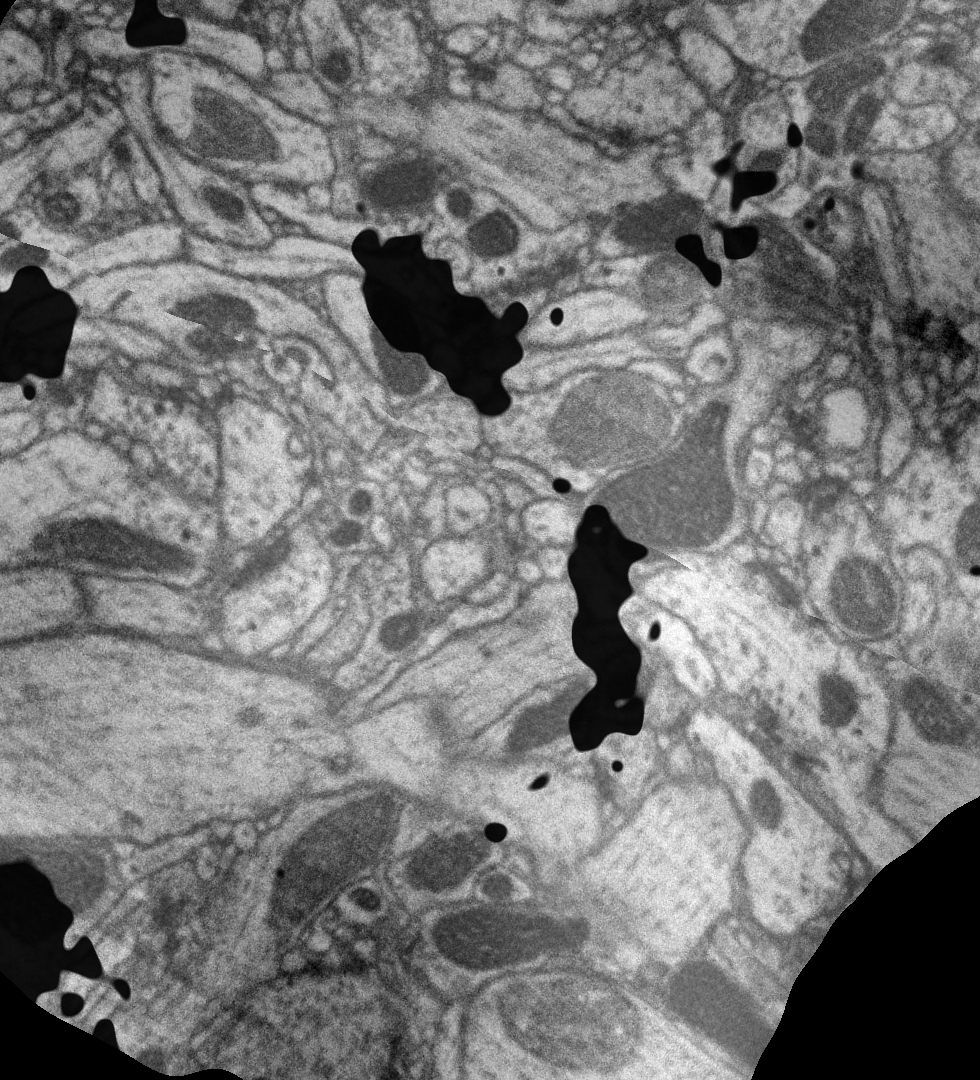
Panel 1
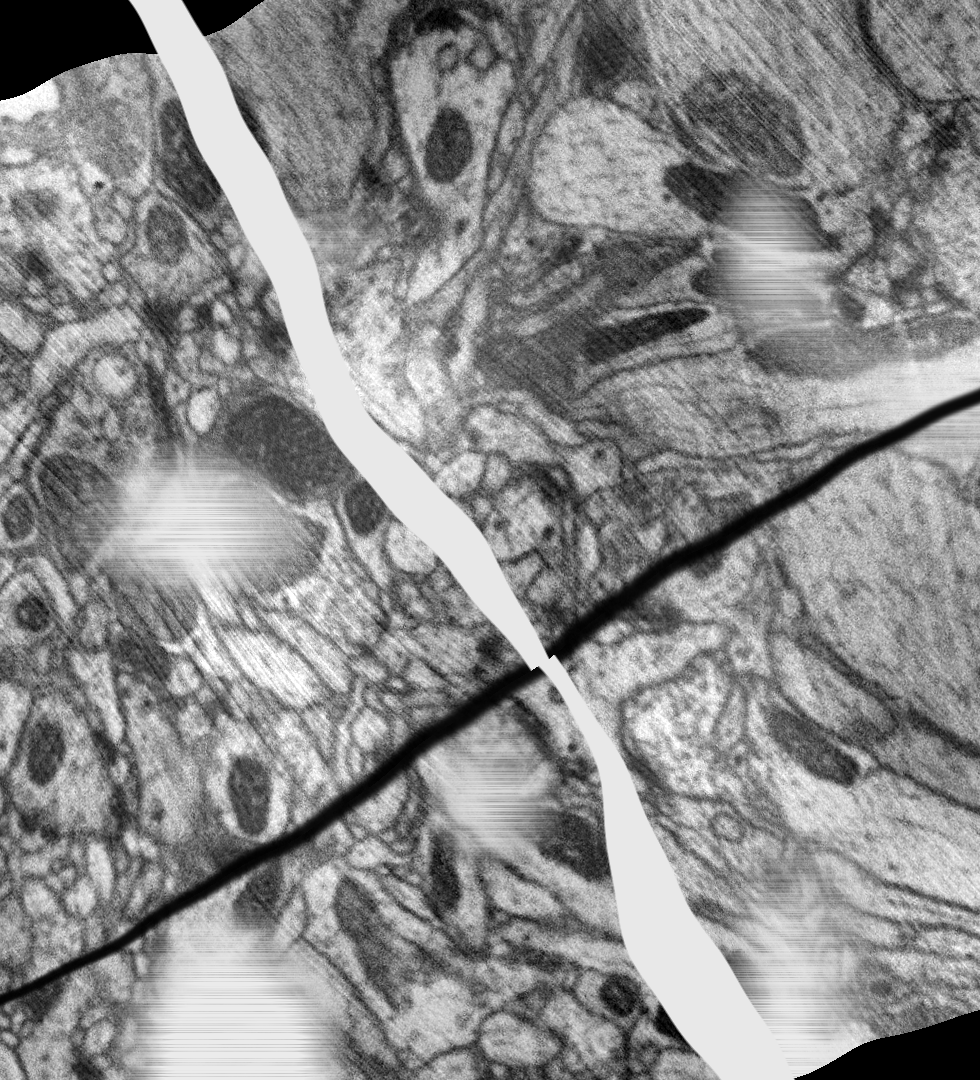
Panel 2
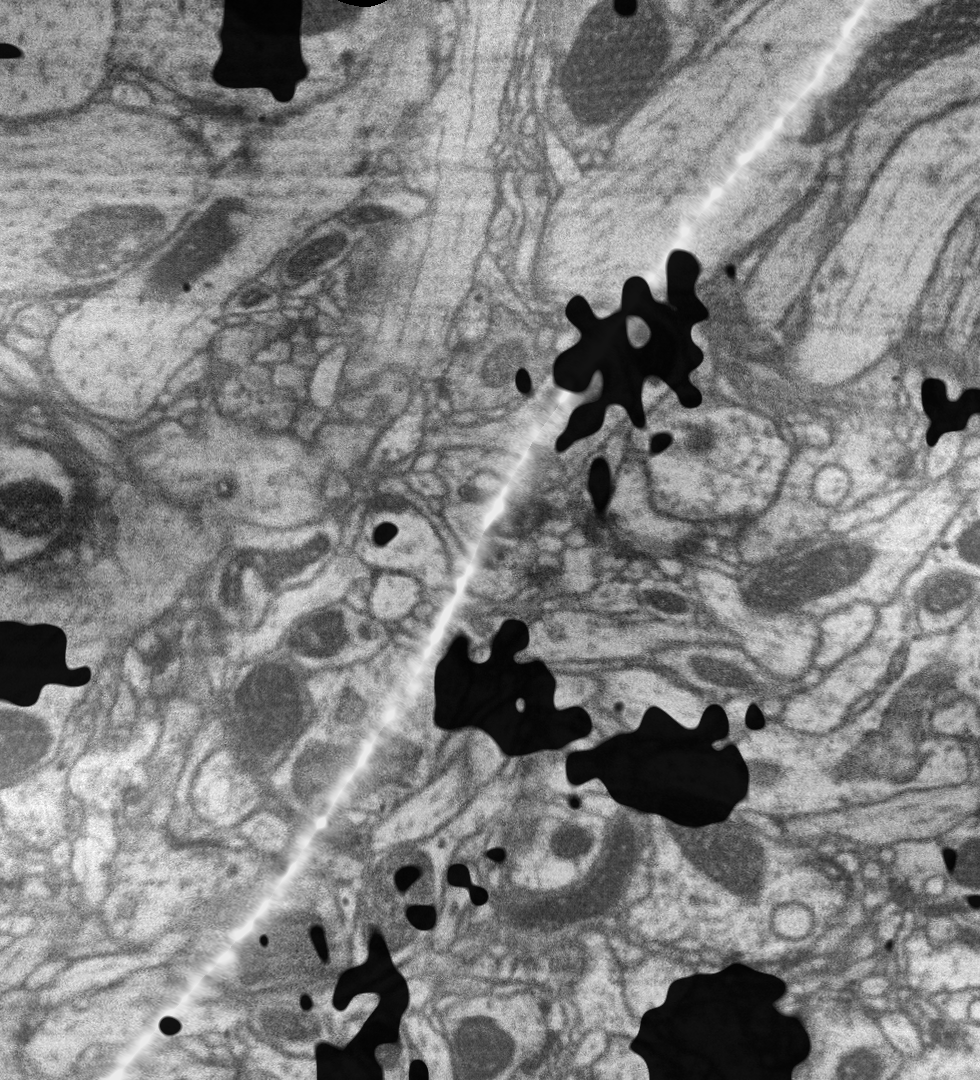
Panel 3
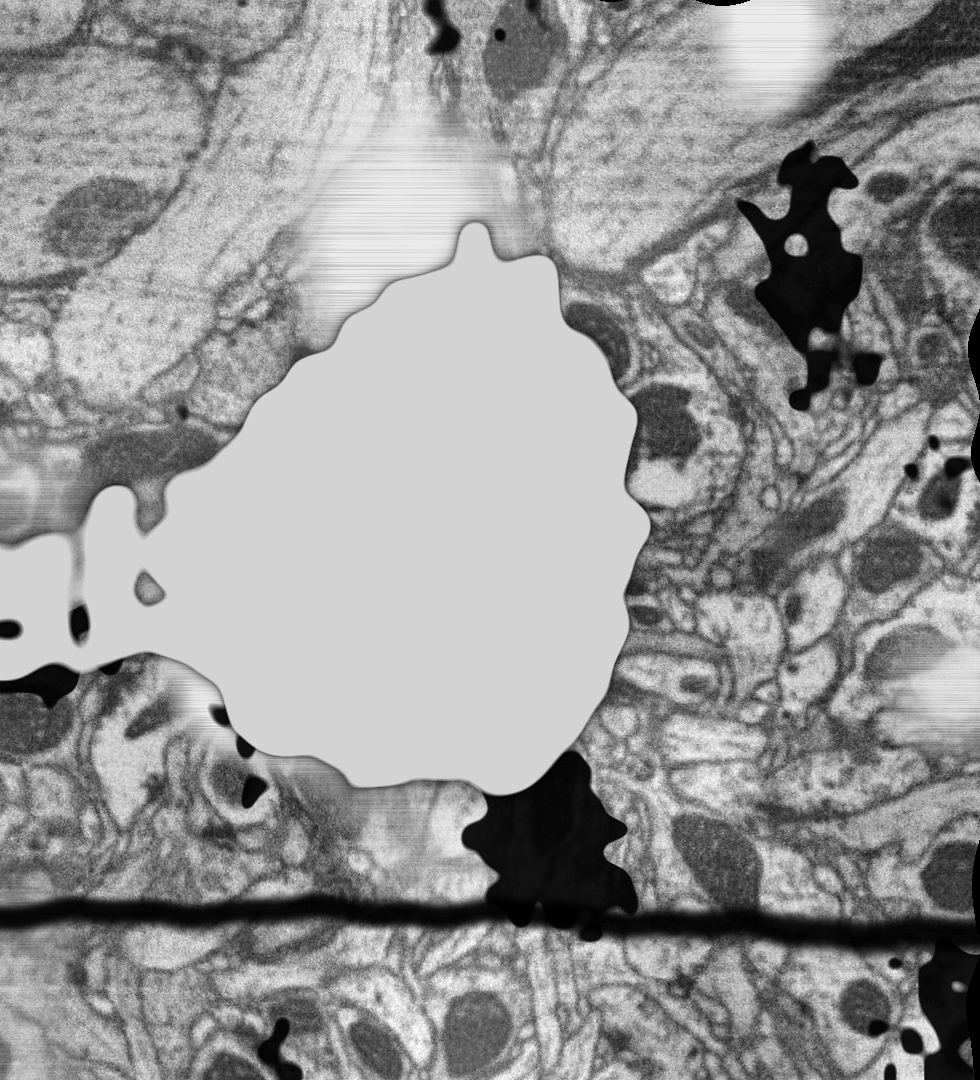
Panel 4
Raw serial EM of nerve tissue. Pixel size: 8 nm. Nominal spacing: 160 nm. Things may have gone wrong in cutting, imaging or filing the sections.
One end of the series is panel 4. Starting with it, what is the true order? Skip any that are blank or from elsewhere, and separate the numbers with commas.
4, 3, 2, 1

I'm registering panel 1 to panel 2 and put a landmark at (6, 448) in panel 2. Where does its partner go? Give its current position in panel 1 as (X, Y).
(882, 279)

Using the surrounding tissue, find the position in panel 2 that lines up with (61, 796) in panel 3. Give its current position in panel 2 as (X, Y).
(174, 257)

